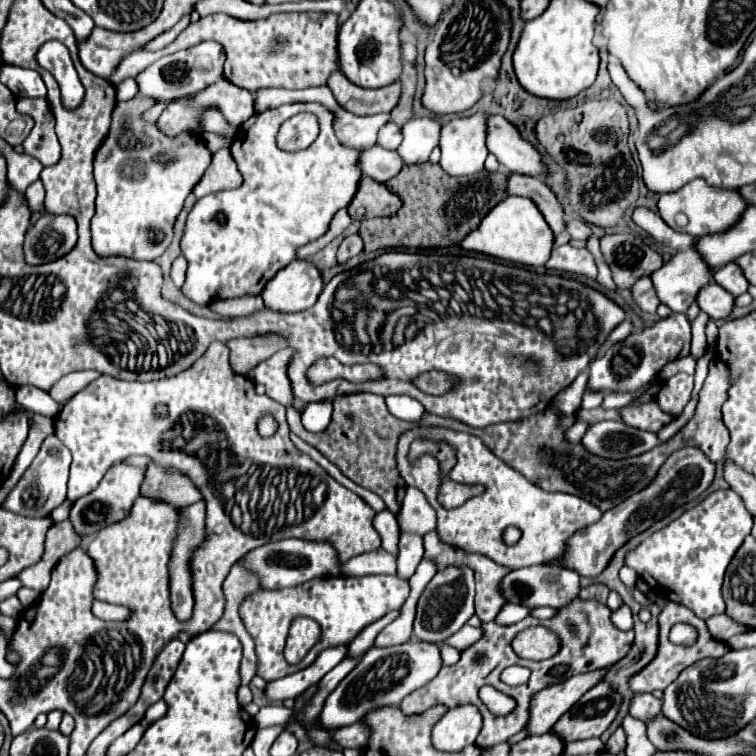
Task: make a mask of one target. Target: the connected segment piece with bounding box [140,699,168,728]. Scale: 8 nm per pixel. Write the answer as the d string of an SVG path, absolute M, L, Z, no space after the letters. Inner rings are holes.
M163 699L152 704L145 712L141 722L142 725L147 728L150 724L163 717L167 712L167 705Z

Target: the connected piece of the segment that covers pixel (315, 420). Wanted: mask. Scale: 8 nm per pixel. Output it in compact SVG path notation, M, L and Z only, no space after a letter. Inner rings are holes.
M308 402L302 412L302 424L310 432L322 432L332 416L332 402Z

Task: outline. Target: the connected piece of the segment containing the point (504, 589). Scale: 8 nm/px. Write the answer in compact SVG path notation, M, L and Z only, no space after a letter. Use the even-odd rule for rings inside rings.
M540 564L540 566L528 566L520 570L508 572L500 580L500 594L506 602L512 604L522 604L528 608L538 608L538 606L552 606L552 608L562 608L566 606L574 596L580 592L580 582L578 582L578 572L572 568L560 566L560 564Z

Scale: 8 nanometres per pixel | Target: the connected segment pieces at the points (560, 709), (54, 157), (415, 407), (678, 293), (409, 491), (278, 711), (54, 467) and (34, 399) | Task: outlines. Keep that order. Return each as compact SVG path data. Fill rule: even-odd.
M602 670L586 672L586 674L576 674L574 678L548 686L534 694L530 700L530 722L526 724L526 732L536 736L536 734L546 734L554 726L554 722L572 708L574 702L582 698L584 692L588 692L592 686L596 686L602 678Z
M20 98L16 100L16 110L30 114L34 118L32 134L24 140L24 152L38 159L41 164L51 166L61 157L61 146L55 132L55 119L44 98Z
M386 396L386 406L395 417L412 423L417 423L425 411L422 404L410 396Z
M692 248L680 250L660 270L650 274L656 296L672 312L686 312L698 290L710 282L712 270Z
M406 487L400 512L396 512L396 518L398 518L400 530L414 532L414 534L420 534L420 536L424 536L424 534L428 534L430 530L436 528L434 508L430 512L428 502L422 498L422 494L414 487Z
M264 706L254 716L254 723L257 729L285 724L294 714L294 708L286 708L285 706Z
M50 434L42 446L30 468L24 472L16 488L10 492L10 496L4 502L4 508L30 518L46 518L58 504L66 500L66 484L68 484L68 468L70 468L70 450L54 436Z
M20 386L16 388L16 402L32 414L46 414L48 418L56 418L64 404L58 404L46 390L40 390L36 386Z

